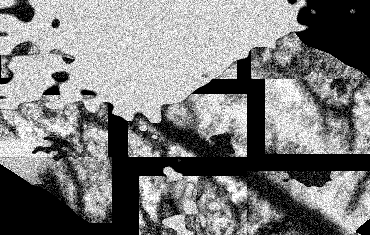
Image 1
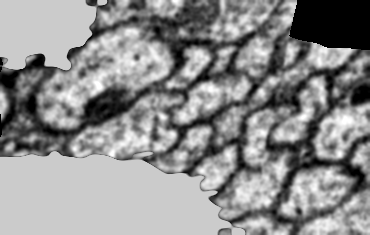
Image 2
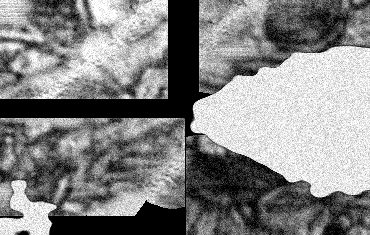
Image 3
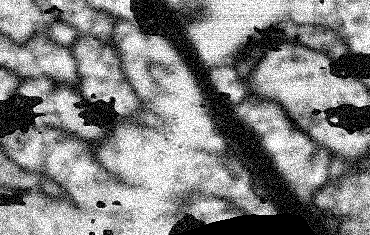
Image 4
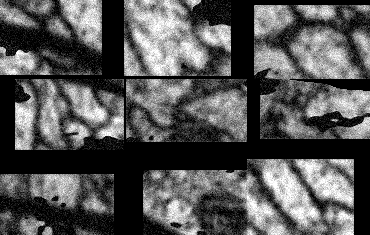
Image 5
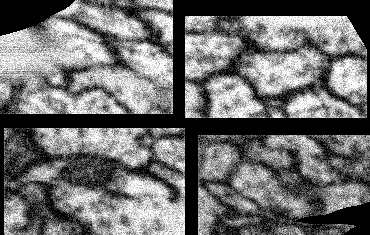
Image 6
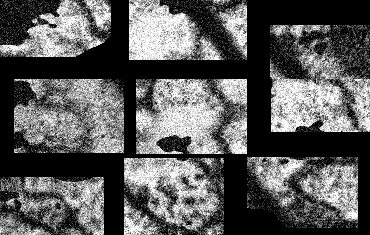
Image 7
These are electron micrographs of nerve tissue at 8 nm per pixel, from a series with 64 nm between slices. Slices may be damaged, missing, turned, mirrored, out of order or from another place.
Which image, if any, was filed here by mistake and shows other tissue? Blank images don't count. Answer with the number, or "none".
3

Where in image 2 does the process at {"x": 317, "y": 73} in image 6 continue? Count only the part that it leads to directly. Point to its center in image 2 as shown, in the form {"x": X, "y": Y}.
{"x": 314, "y": 189}

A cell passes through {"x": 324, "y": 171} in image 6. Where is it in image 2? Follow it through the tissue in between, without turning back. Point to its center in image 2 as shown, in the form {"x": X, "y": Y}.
{"x": 312, "y": 99}

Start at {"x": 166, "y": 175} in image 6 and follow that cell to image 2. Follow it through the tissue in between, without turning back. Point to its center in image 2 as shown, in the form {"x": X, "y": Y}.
{"x": 194, "y": 59}

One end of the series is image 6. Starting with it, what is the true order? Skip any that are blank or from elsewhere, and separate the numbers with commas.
6, 1, 2, 5, 7, 4

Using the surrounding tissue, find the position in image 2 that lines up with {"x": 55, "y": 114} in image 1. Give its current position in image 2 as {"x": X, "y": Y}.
{"x": 332, "y": 231}

